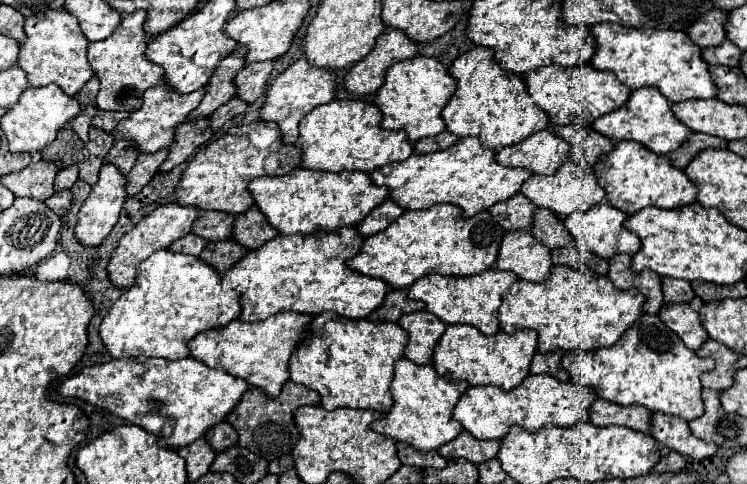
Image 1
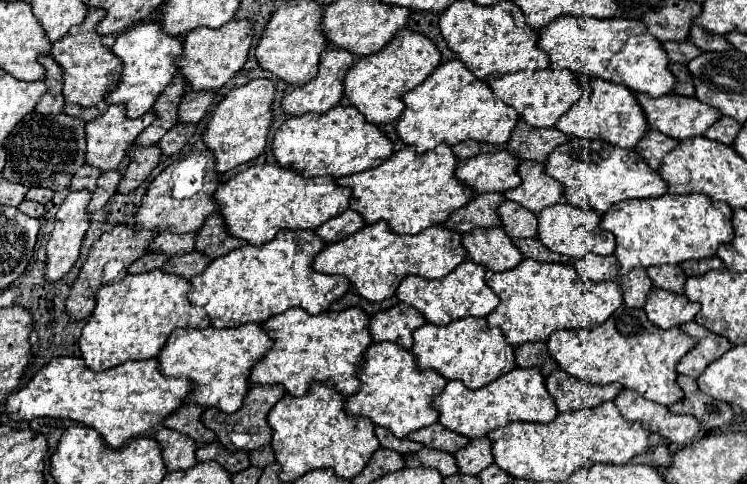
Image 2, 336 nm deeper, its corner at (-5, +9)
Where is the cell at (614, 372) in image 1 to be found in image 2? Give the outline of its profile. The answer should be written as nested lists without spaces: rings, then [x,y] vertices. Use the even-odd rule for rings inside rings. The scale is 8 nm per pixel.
[[[619,307],[603,325],[595,329],[555,331],[547,339],[547,351],[561,371],[585,383],[607,385],[617,381],[625,389],[633,389],[649,401],[673,405],[683,397],[681,387],[675,381],[675,365],[693,343],[695,339],[683,333],[679,327],[659,331],[659,327],[647,319],[643,309]]]

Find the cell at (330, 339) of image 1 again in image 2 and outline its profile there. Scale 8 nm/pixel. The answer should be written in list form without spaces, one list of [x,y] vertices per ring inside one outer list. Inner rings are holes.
[[[357,307],[345,311],[323,311],[309,315],[303,309],[287,309],[267,319],[267,331],[273,347],[251,369],[249,381],[255,385],[283,385],[289,395],[303,395],[311,381],[331,385],[341,395],[359,389],[357,369],[363,363],[363,351],[371,345],[369,315]]]

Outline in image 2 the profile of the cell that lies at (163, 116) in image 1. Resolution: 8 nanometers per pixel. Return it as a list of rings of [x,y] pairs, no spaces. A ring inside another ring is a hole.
[[[111,105],[101,117],[89,121],[85,125],[85,133],[87,133],[87,149],[85,149],[85,163],[89,167],[99,169],[101,173],[107,171],[123,171],[125,165],[129,165],[129,157],[127,157],[127,147],[135,141],[135,137],[153,121],[153,113],[147,113],[139,119],[127,119],[125,117],[125,109],[121,109],[121,105]]]

